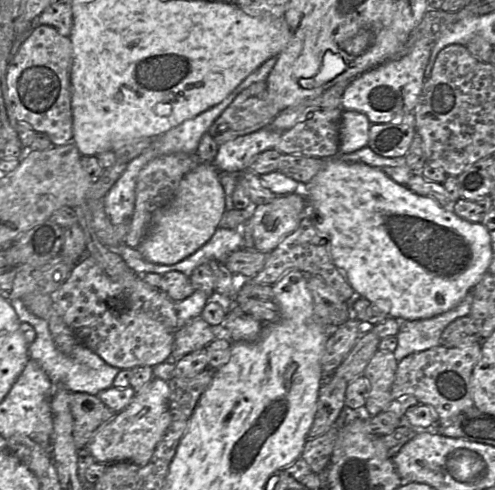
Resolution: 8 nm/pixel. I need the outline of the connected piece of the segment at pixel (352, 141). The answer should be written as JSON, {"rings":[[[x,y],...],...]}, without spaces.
{"rings":[[[344,110],[340,122],[339,154],[350,154],[367,146],[371,125],[364,113]]]}

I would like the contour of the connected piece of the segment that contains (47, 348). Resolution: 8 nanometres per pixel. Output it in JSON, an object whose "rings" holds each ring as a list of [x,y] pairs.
{"rings":[[[14,299],[10,302],[20,322],[28,323],[34,328],[36,337],[28,348],[30,360],[36,361],[41,366],[55,388],[63,388],[72,393],[84,392],[97,395],[113,385],[113,380],[121,369],[107,364],[82,343],[76,343],[69,354],[64,354],[56,347],[47,320],[31,313],[22,299]]]}

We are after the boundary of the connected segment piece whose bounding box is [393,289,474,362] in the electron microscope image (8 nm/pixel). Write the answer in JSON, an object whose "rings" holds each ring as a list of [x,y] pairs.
{"rings":[[[474,289],[453,309],[428,319],[407,320],[397,318],[399,332],[398,344],[393,352],[399,362],[410,354],[422,352],[439,346],[445,328],[454,320],[469,316],[474,300]]]}

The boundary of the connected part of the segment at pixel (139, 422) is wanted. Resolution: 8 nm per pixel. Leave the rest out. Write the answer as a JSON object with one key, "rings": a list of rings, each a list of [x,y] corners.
{"rings":[[[153,377],[125,409],[94,433],[86,445],[94,460],[101,464],[128,461],[139,466],[146,465],[170,425],[169,393],[168,381]]]}

